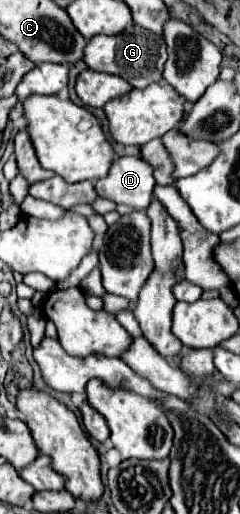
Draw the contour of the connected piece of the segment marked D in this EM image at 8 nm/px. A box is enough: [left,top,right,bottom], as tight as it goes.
[95,156,155,210]

